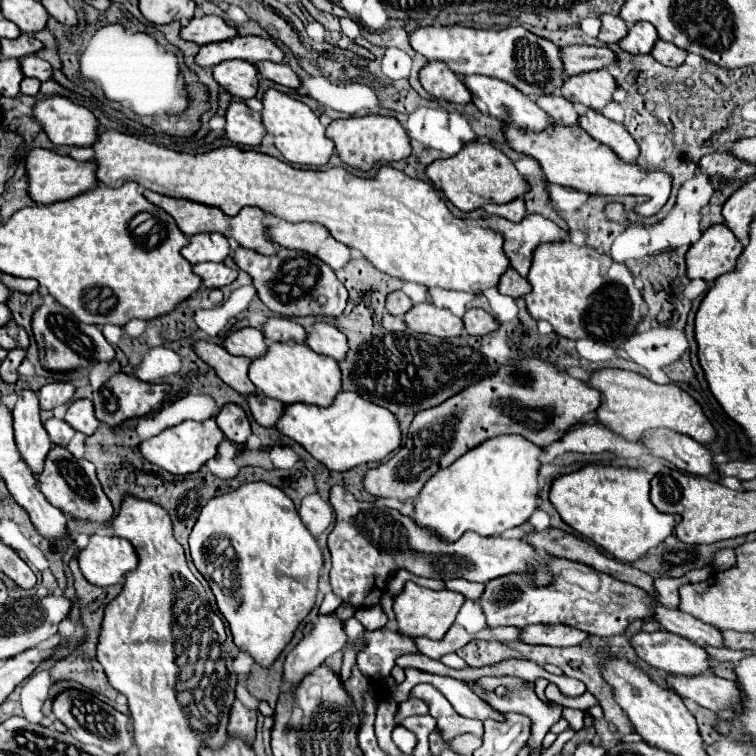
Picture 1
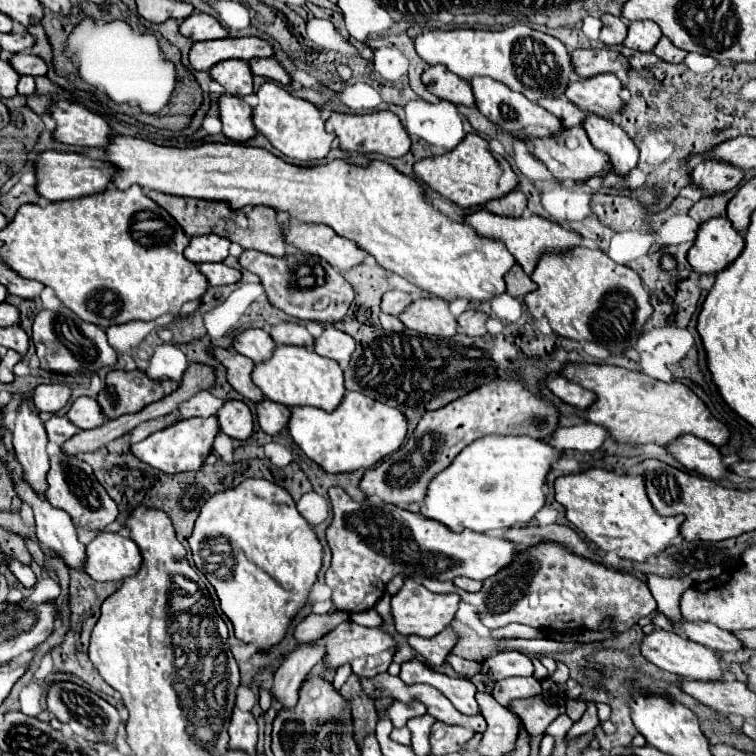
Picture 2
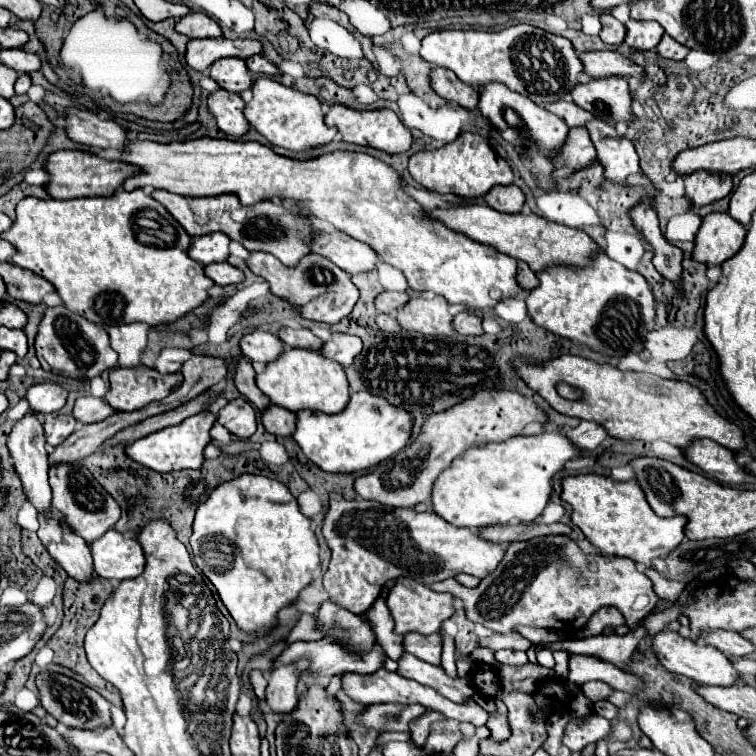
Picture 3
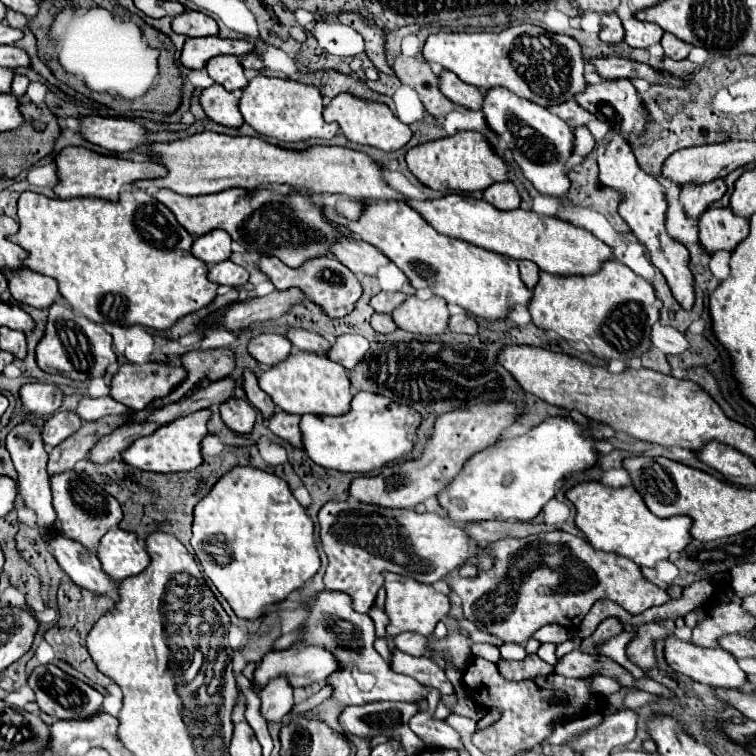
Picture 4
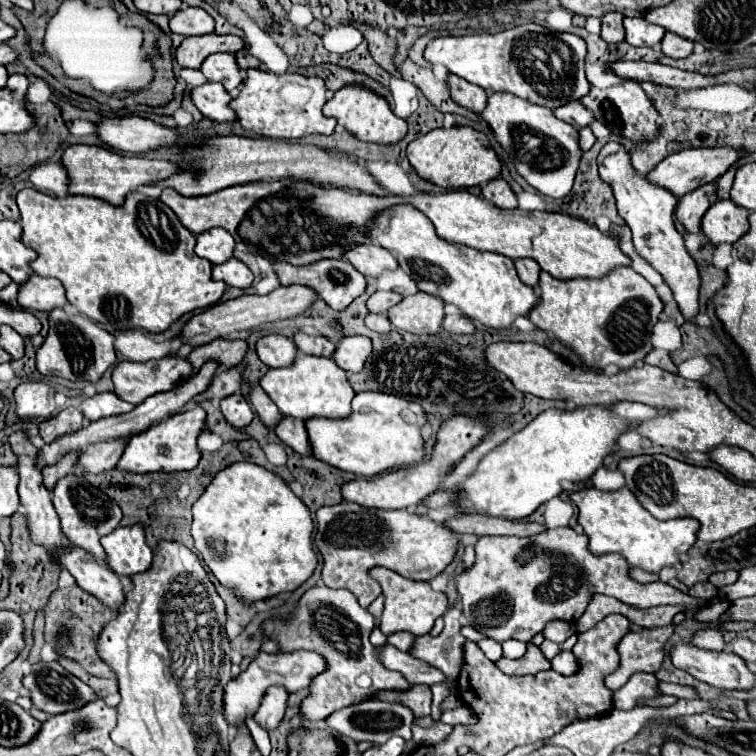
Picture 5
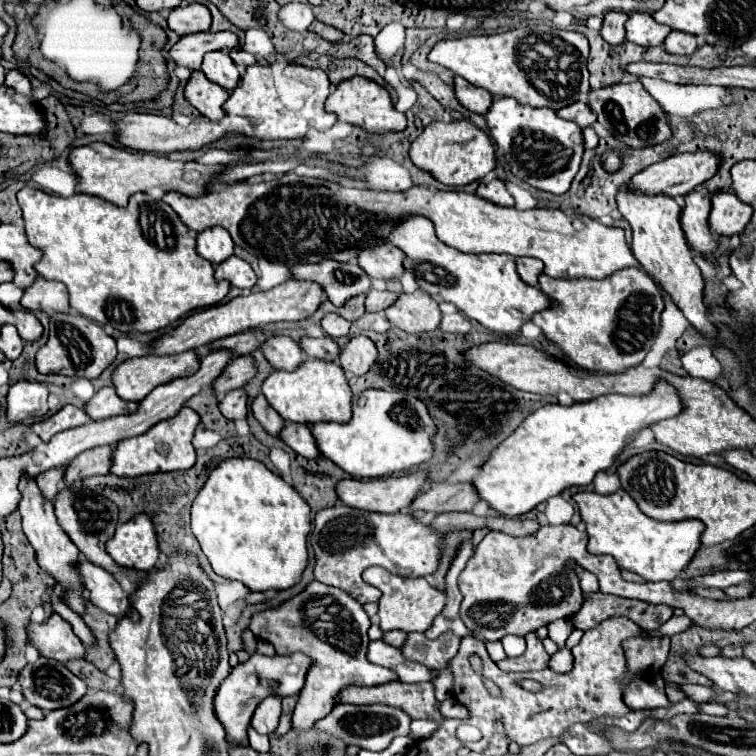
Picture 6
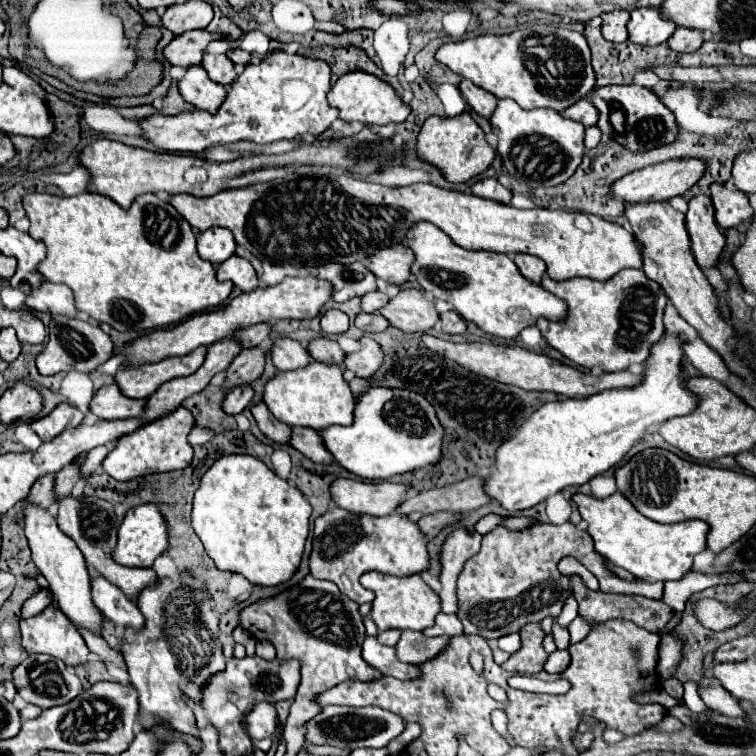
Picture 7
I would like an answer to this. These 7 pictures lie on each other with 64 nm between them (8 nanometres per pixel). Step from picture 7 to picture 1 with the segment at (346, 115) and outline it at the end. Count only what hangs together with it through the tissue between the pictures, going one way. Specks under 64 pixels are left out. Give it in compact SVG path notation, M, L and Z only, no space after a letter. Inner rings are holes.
M370 114L370 116L362 116L362 118L352 116L352 118L344 118L344 120L334 120L326 128L326 136L334 142L336 154L342 158L344 164L364 170L364 172L368 172L378 162L398 162L412 154L410 138L396 118Z

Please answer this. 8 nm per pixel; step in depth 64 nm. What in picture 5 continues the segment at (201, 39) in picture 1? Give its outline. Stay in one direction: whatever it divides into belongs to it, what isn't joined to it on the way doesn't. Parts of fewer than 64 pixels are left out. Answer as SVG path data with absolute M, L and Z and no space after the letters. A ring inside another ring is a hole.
M182 6L180 12L176 12L170 18L170 30L182 36L202 36L214 32L214 18L204 12L202 8L190 8Z

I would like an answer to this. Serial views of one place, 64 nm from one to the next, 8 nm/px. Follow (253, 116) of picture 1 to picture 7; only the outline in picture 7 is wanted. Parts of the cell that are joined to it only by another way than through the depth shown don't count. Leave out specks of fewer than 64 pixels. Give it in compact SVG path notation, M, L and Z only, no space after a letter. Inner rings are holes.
M192 66L186 70L186 76L178 84L180 94L186 102L190 102L194 108L206 110L206 112L218 112L220 104L226 98L224 86L212 82L202 66Z

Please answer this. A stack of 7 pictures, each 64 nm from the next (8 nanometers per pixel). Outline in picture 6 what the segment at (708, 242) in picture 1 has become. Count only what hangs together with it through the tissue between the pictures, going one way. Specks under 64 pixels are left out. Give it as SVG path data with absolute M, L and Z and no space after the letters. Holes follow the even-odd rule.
M716 192L712 198L708 226L716 236L736 236L742 234L752 212L752 206L740 202L732 192Z

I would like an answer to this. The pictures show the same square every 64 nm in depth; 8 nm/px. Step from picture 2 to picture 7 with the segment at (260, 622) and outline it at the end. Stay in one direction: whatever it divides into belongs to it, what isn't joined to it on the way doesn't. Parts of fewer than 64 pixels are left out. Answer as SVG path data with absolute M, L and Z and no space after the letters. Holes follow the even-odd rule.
M222 456L204 474L192 504L192 528L204 544L206 554L222 572L242 574L256 586L278 586L288 582L298 570L304 554L306 536L310 532L312 506L302 492L272 472L262 460L254 456Z

